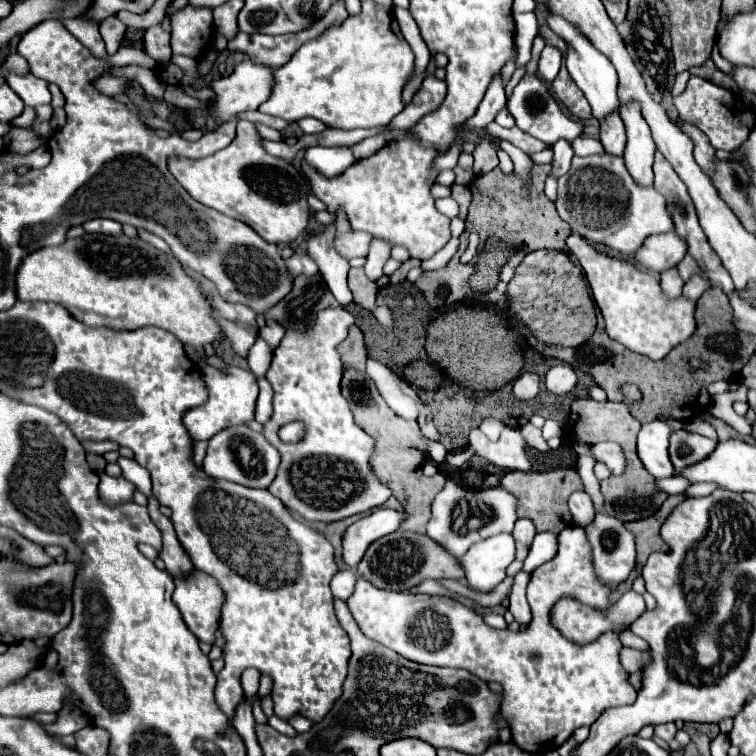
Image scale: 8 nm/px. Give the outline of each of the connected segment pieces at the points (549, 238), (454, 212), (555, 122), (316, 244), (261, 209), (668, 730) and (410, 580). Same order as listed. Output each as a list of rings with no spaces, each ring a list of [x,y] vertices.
[[[538,164],[532,168],[532,184],[524,186],[514,174],[506,176],[500,168],[494,168],[488,174],[476,176],[470,182],[472,192],[472,204],[466,218],[466,232],[484,232],[484,228],[496,228],[496,236],[500,236],[504,242],[516,246],[516,254],[504,264],[500,274],[500,286],[506,286],[512,276],[514,268],[520,264],[522,256],[532,250],[540,248],[552,248],[552,250],[564,250],[564,240],[572,232],[568,224],[564,224],[558,218],[558,212],[554,204],[544,196],[544,180],[550,172],[550,164]]]
[[[440,198],[440,200],[436,200],[436,208],[438,208],[442,214],[448,214],[450,218],[458,216],[458,204],[456,204],[452,198]]]
[[[526,74],[526,76],[518,82],[514,94],[512,94],[510,100],[508,100],[508,110],[510,110],[510,114],[514,116],[516,126],[518,126],[520,130],[524,130],[524,132],[528,132],[530,136],[534,136],[534,138],[538,138],[538,140],[544,140],[544,142],[548,142],[548,144],[554,144],[554,142],[560,140],[560,138],[566,138],[569,143],[572,143],[573,140],[583,132],[583,124],[572,121],[562,114],[558,102],[552,98],[552,94],[548,92],[546,84],[544,84],[538,76],[534,76],[534,74]]]
[[[328,226],[322,234],[310,236],[310,240],[312,242],[308,242],[308,254],[316,262],[330,292],[334,294],[334,298],[342,308],[352,304],[354,298],[346,286],[346,276],[350,266],[348,266],[348,260],[334,250],[334,226]]]
[[[240,120],[240,136],[224,150],[200,160],[170,158],[168,168],[194,200],[230,218],[244,220],[270,244],[290,244],[308,228],[308,196],[312,194],[308,178],[300,170],[296,172],[292,164],[270,156],[262,146],[260,132],[248,120]]]
[[[674,722],[658,724],[658,726],[654,726],[654,736],[658,736],[658,738],[674,738],[676,730],[678,730],[678,728],[676,728]]]
[[[392,532],[376,542],[370,544],[366,550],[362,562],[358,564],[358,574],[374,584],[376,588],[388,588],[388,590],[412,590],[426,578],[434,580],[462,580],[464,572],[456,564],[456,558],[450,556],[444,548],[440,548],[434,540],[430,540],[424,534],[416,532]]]

